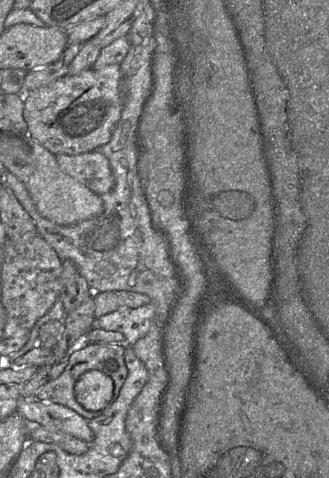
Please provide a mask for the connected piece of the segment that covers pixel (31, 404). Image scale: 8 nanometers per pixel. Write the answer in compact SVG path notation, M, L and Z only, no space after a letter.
M19 398L17 411L31 426L43 426L49 430L64 432L91 444L94 439L88 421L73 410L35 398Z

